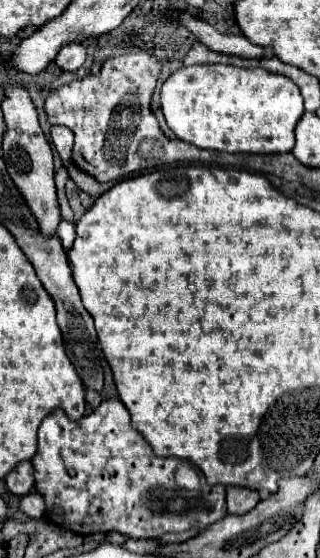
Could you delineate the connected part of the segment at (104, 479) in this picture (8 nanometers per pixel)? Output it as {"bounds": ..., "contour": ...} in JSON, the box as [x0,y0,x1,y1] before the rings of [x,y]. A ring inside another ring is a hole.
{"bounds":[32,398,182,540],"contour":[[[104,398],[102,404],[92,410],[88,416],[82,416],[80,420],[70,420],[62,410],[54,410],[50,416],[44,418],[44,422],[40,424],[40,430],[38,430],[38,450],[32,458],[32,466],[34,466],[34,490],[44,498],[46,502],[46,518],[52,520],[56,526],[62,526],[66,530],[72,530],[80,536],[90,536],[90,534],[96,534],[96,532],[120,532],[122,536],[126,538],[132,538],[132,540],[150,540],[150,538],[160,538],[168,532],[178,532],[180,528],[180,514],[176,514],[176,496],[180,498],[180,494],[174,494],[176,492],[176,482],[174,482],[174,472],[178,468],[182,460],[178,458],[160,458],[152,452],[150,444],[132,428],[130,424],[130,414],[126,410],[126,406],[118,400],[118,398]]]}

